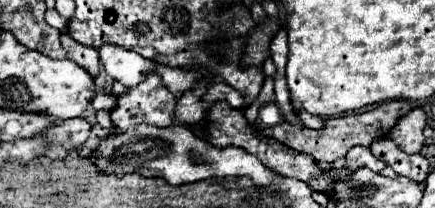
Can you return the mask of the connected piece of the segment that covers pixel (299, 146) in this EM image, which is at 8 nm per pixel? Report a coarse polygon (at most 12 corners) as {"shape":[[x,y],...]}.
{"shape":[[412,103],[328,117],[324,129],[262,127],[316,163],[386,135]]}

